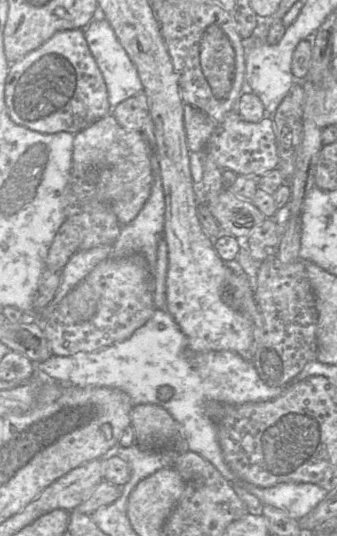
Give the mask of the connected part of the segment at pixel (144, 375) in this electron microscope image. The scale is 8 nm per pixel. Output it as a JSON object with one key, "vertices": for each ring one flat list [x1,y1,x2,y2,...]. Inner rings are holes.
{"vertices":[[155,309,148,321,124,341,94,352,80,352,72,356,53,355,44,362,35,362,34,364,36,366,35,376,44,376,78,387,117,388,130,396,133,405,151,403,164,407,182,427,187,441,187,449,210,461,230,483,238,481,239,478,223,458,216,425,206,415,206,404,211,401,228,404,263,402,274,399,287,390,284,386,271,387,265,384,251,361,245,360,233,351,188,353,185,335,171,314,162,309],[163,386,169,386,173,390,172,397,165,402,162,402,158,396,158,392]]}

